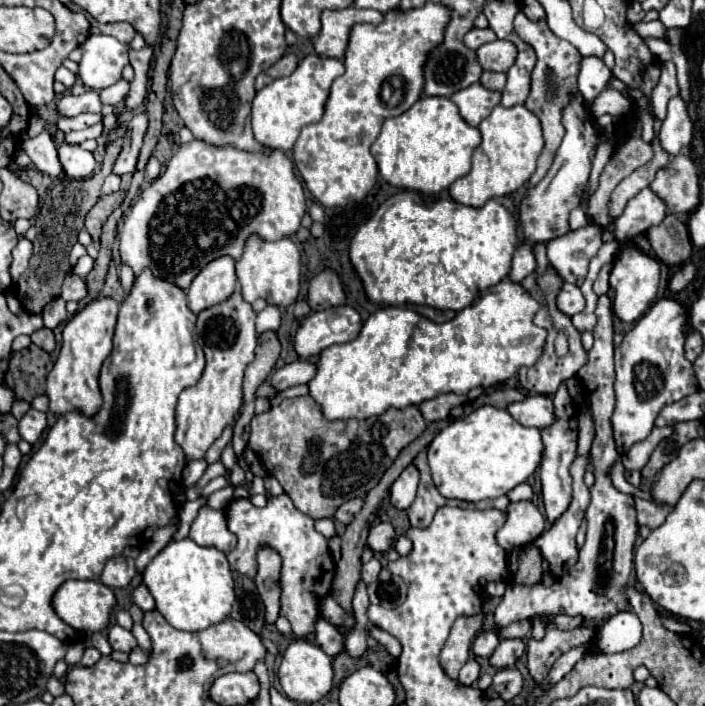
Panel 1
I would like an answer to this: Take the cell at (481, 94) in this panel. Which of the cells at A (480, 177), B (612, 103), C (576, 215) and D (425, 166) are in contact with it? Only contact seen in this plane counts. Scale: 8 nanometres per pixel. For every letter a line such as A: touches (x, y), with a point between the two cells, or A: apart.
A: touches (489, 114)
B: apart
C: apart
D: touches (461, 115)

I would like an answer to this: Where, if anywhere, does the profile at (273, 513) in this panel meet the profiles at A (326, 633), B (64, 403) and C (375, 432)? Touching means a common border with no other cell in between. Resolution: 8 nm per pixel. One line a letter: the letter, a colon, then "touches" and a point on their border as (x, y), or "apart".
A: touches (314, 623)
B: apart
C: touches (296, 507)

